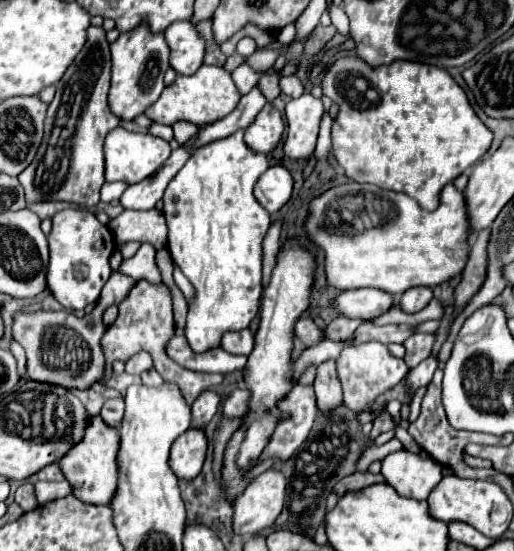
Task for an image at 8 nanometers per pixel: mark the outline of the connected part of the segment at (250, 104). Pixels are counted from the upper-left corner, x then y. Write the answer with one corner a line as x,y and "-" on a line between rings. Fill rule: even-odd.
252,87
250,93
242,95
240,103
236,105
236,109
230,115
218,119
218,123
210,123
210,127
204,127
200,131
194,147
200,147
200,145
206,145
210,141
228,137
238,129
246,129
254,121
258,111
264,107
264,103
266,103
266,97
262,95
262,91
258,91
258,87

